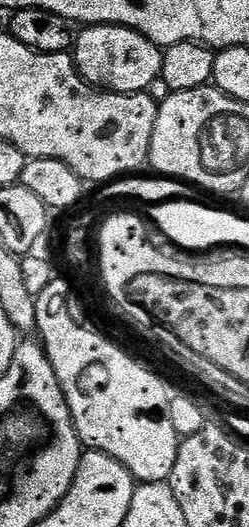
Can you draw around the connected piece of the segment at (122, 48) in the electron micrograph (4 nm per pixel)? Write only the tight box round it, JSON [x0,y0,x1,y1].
[73,24,164,92]

